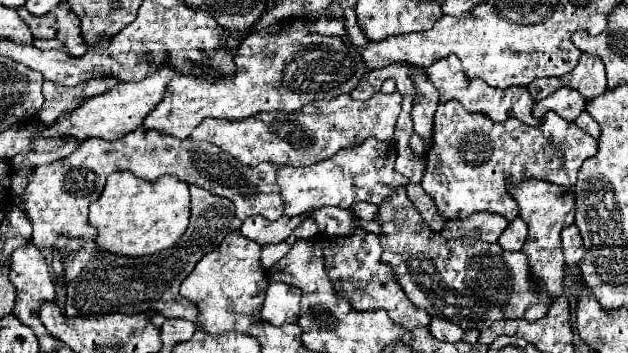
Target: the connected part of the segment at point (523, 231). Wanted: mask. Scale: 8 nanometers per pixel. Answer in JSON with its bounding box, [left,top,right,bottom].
[499,216,527,250]

